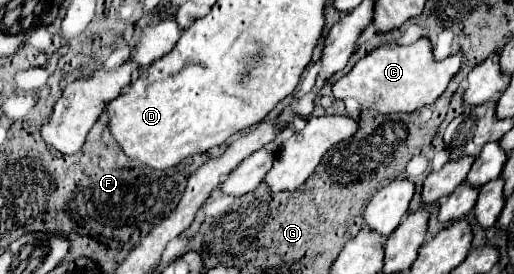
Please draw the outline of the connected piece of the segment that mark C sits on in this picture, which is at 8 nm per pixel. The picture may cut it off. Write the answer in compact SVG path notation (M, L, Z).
M421 38L411 46L383 46L361 58L353 70L333 84L333 96L355 98L361 106L373 108L381 114L393 112L415 112L431 102L435 102L447 88L449 80L459 72L463 56L455 54L443 62L433 60L433 50L429 40Z

